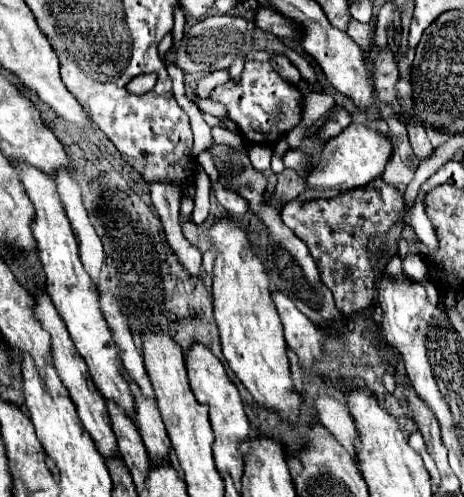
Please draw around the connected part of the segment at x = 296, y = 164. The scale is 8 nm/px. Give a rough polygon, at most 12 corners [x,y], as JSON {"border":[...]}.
{"border":[[288,150],[284,166],[302,170],[310,164],[310,156],[300,150]]}

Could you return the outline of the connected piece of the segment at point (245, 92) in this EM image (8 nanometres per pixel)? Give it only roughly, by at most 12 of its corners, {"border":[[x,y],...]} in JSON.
{"border":[[270,62],[216,86],[246,142],[264,146],[300,122],[304,94]]}

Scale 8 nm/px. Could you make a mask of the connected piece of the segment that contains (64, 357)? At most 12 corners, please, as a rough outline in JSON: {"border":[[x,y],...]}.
{"border":[[48,294],[36,316],[52,336],[54,368],[78,416],[110,460],[120,456],[106,410],[84,358]]}

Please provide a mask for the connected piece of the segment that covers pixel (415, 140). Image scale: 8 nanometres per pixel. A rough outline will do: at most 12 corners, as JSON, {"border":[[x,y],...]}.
{"border":[[418,122],[410,128],[410,144],[422,160],[432,154],[432,144],[426,130]]}

